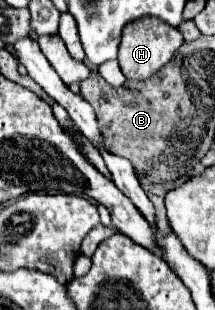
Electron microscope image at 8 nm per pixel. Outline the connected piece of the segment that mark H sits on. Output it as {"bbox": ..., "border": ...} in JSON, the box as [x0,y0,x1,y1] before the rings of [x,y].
{"bbox":[117,16,183,80],"border":[[[145,16],[143,20],[135,20],[127,24],[127,28],[123,28],[123,38],[119,44],[117,60],[125,78],[147,80],[175,56],[181,44],[183,44],[183,36],[177,28],[163,24],[163,20],[155,20],[153,16]]]}

